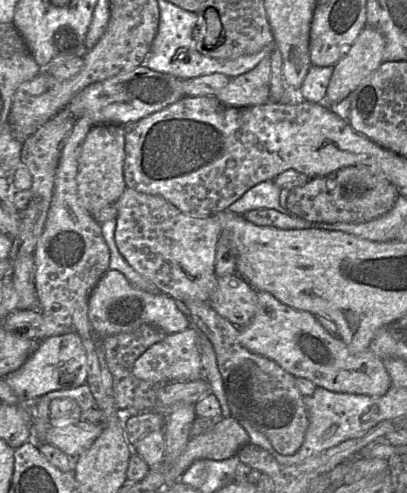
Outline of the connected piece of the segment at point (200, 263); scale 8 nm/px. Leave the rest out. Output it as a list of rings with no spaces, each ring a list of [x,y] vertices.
[[[125,188],[114,203],[117,208],[114,240],[118,252],[138,274],[154,284],[162,292],[176,301],[186,303],[199,301],[208,303],[216,287],[215,247],[221,227],[213,216],[196,218],[189,216],[170,202],[157,195],[148,195]]]

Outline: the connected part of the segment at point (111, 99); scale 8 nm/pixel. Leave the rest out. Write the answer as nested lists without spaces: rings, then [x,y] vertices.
[[[144,65],[92,83],[77,93],[68,103],[75,117],[86,117],[92,125],[125,126],[158,112],[184,97],[183,81],[170,74],[154,71]]]

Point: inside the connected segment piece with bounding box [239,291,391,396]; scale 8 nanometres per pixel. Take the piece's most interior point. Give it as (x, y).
(294, 339)

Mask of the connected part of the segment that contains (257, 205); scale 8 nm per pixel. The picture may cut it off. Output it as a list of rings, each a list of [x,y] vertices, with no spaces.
[[[273,180],[260,182],[233,202],[227,211],[242,215],[250,210],[265,208],[291,215],[287,209],[279,205],[279,193],[280,188],[275,185]]]

